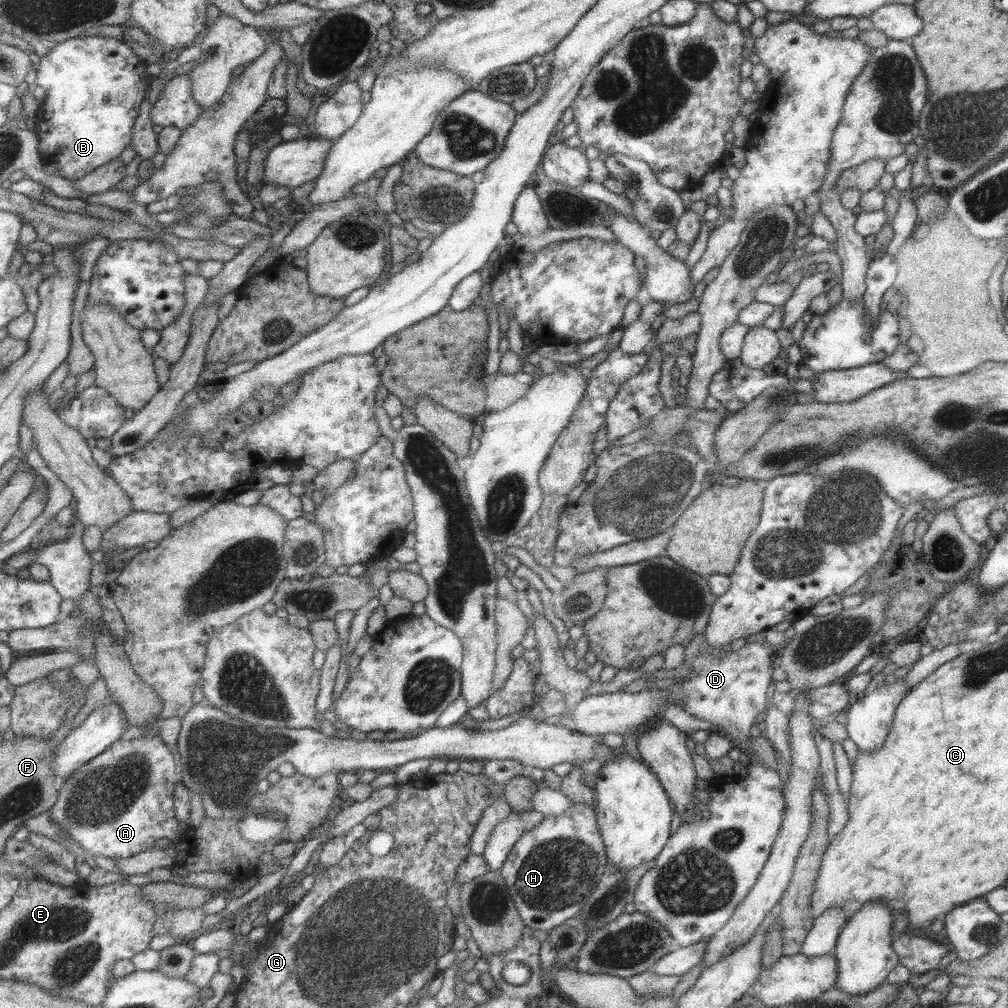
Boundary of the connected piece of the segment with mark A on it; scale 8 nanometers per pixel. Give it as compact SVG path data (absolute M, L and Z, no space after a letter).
M160 736L115 742L105 753L84 764L64 782L59 782L60 795L50 810L52 819L60 826L60 830L80 842L92 856L131 858L155 846L155 842L161 838L177 843L182 839L175 808L179 780L177 765L178 758Z

